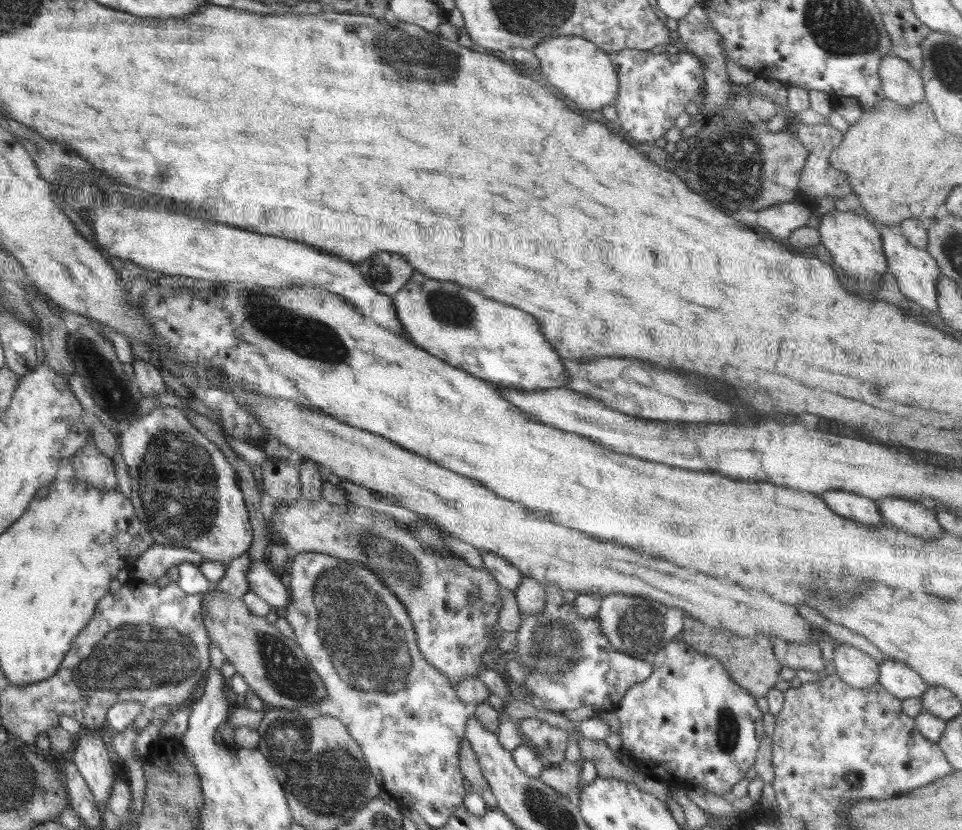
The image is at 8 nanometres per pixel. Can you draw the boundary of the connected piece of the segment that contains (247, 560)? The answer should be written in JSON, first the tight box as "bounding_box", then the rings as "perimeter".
{"bounding_box":[213,552,251,597],"perimeter":[[[248,552],[240,555],[226,565],[222,580],[213,584],[213,588],[217,591],[228,593],[233,597],[244,596],[245,592],[250,591],[248,584],[248,570],[250,570],[251,558]]]}

